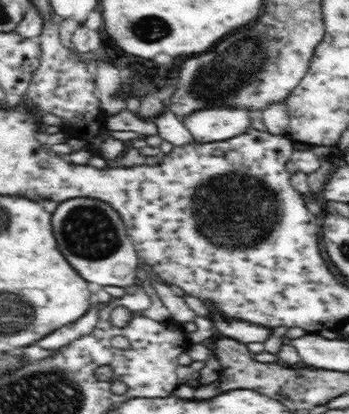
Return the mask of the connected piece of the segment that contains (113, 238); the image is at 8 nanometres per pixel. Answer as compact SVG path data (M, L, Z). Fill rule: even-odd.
M72 199L70 203L58 203L52 213L52 227L58 249L86 282L125 289L138 282L135 269L140 266L141 259L137 257L122 216L108 204L100 203L98 199Z

